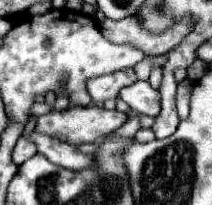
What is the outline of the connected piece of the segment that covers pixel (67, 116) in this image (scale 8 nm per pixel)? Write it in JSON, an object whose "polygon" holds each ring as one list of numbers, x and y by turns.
{"polygon":[[71,106,67,110,53,110,37,118,35,130,67,144,79,146,85,142,97,142,113,134,127,122,127,114,117,110,105,110,101,106]]}

